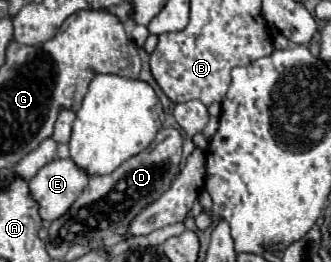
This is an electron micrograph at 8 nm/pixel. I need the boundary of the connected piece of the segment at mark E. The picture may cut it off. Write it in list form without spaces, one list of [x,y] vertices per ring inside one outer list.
[[[54,159],[46,163],[32,179],[30,193],[40,205],[44,221],[62,217],[88,183],[88,173],[72,159]]]

